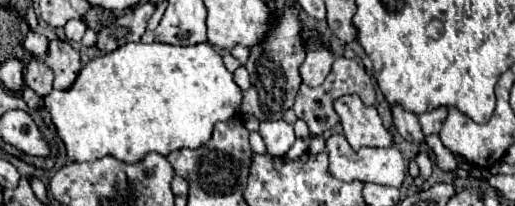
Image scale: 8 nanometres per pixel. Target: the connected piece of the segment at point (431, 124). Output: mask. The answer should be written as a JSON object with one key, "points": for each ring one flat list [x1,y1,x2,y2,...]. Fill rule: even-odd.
{"points":[[438,107,438,109,432,109,432,111,426,111,426,113,418,115,422,131,426,133,426,137,440,131,440,127,442,127,442,123,446,119,446,113,448,113,446,107]]}

